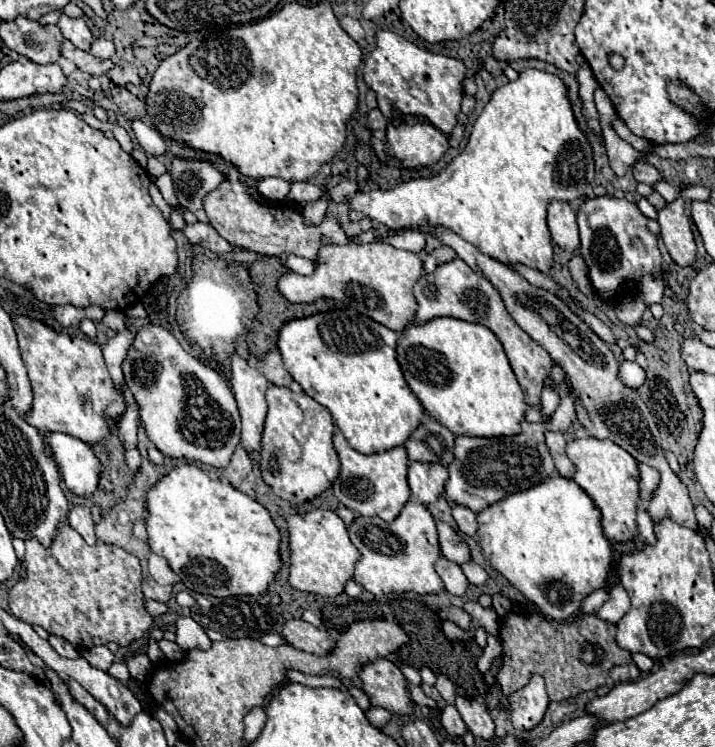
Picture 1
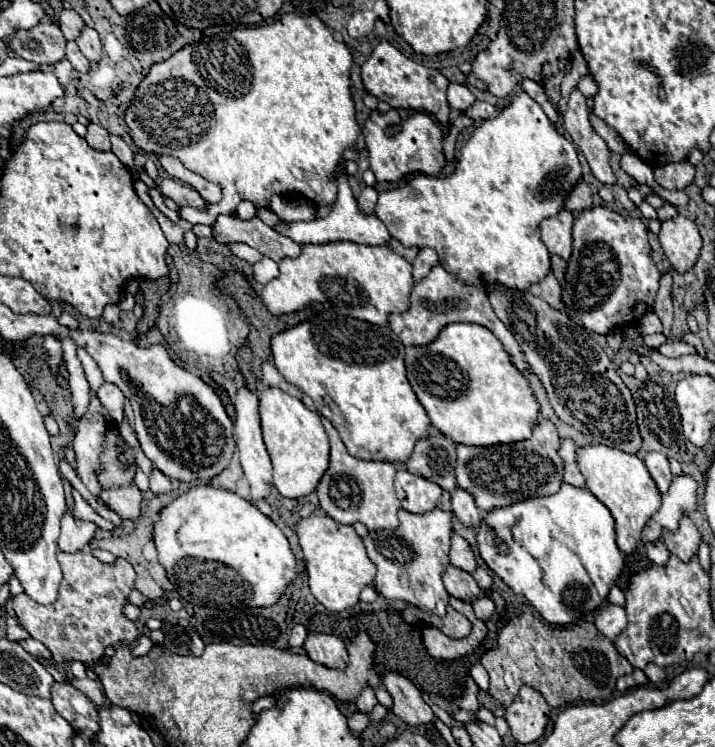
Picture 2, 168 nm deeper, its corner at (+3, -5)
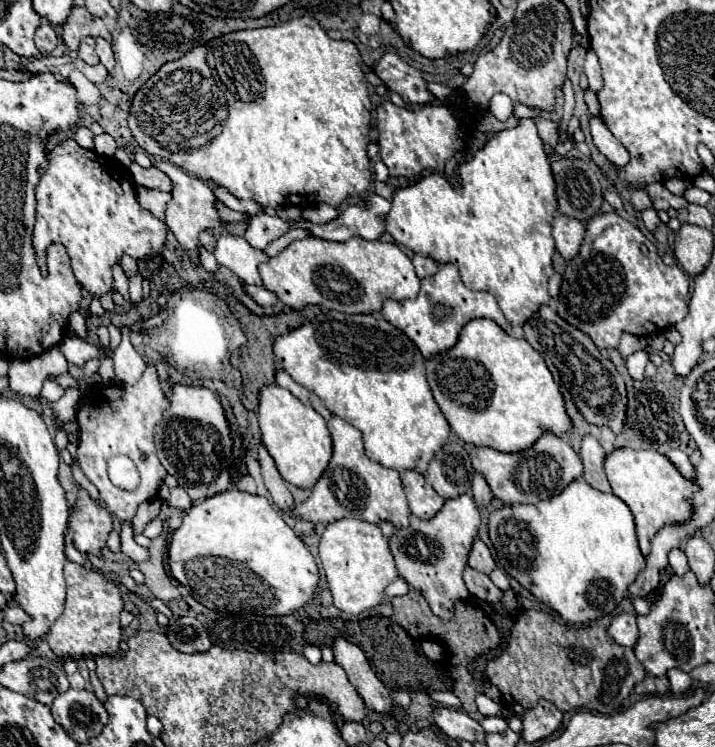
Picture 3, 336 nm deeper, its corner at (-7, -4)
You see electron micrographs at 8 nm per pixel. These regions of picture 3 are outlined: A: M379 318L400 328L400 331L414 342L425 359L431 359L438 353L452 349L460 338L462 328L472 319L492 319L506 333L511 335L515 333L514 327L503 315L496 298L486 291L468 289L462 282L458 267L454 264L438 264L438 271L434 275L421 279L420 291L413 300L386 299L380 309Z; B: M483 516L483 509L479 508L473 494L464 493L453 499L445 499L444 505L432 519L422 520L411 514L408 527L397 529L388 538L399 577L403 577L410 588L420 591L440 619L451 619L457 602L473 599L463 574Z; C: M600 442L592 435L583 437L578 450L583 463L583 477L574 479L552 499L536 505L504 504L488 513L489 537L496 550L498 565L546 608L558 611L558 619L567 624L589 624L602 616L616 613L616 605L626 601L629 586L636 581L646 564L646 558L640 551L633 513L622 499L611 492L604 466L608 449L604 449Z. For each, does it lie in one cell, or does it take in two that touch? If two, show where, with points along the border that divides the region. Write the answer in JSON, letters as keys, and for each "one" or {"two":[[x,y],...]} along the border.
{"A":"one","B":"one","C":{"two":[[582,478],[598,490],[610,492]]}}

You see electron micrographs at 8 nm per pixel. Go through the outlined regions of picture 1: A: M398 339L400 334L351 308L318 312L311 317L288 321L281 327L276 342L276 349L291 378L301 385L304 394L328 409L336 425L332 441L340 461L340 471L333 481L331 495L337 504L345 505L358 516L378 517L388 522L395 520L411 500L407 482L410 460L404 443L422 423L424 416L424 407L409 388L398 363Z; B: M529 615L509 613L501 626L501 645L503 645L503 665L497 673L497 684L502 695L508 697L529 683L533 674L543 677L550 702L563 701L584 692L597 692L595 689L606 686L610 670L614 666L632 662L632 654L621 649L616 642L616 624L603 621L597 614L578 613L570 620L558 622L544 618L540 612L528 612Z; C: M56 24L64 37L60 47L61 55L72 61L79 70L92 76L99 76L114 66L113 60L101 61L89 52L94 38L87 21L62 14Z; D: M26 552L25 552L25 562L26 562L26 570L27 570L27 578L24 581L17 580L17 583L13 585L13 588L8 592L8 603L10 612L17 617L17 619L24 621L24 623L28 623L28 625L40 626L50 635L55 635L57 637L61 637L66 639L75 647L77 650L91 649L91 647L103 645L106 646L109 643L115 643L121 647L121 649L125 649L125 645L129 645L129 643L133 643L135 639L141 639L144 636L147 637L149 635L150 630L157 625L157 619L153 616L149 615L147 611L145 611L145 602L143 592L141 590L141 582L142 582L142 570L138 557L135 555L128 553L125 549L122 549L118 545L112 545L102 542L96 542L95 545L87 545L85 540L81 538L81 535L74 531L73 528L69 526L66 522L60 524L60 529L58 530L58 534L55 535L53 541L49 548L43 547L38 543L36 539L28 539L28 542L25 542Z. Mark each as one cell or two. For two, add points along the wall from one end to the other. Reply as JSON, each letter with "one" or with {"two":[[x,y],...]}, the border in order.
{"A":{"two":[[337,429],[358,452],[381,452],[394,446],[403,446]]},"B":"one","C":{"two":[[64,40],[68,39],[78,48],[88,52]]},"D":"one"}

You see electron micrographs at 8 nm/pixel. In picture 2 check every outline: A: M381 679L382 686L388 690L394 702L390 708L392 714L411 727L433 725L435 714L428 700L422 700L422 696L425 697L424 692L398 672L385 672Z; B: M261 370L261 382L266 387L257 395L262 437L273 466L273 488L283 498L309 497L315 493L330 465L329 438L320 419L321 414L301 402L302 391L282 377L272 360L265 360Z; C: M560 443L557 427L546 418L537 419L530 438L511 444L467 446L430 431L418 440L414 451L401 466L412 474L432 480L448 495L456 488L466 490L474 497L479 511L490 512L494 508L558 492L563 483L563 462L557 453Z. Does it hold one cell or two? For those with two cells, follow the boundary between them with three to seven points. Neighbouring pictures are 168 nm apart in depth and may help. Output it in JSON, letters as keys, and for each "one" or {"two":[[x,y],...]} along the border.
{"A":"one","B":{"two":[[266,387],[279,387],[288,394],[300,399]]},"C":{"two":[[457,444],[454,447],[456,456],[453,468],[457,487]]}}

